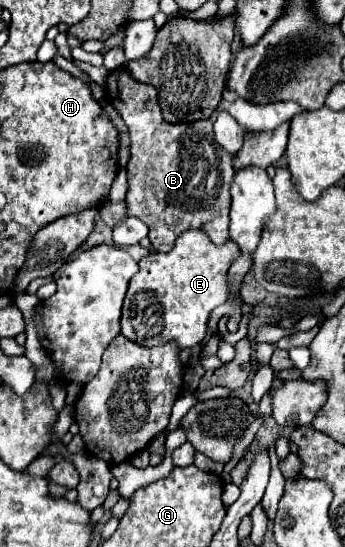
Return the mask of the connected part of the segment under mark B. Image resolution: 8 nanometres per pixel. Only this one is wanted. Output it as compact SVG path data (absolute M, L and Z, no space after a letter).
M125 67L109 71L105 81L105 95L125 121L131 139L131 157L127 163L129 187L125 197L127 215L141 219L149 227L151 247L161 253L171 251L177 235L187 229L203 229L217 245L225 243L229 239L229 187L233 183L235 171L233 157L229 157L229 153L225 153L225 149L221 149L221 145L217 145L213 137L211 121L199 119L191 123L167 123L157 103L157 91L153 89L153 85L133 81L131 73Z

